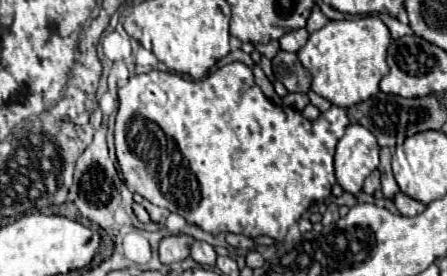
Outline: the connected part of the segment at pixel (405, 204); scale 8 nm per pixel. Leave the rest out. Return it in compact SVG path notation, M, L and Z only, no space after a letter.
M397 193L395 199L393 199L395 207L401 211L401 215L407 215L407 217L413 217L413 215L419 215L421 211L425 211L425 203L421 201L415 201L411 197L407 197L405 193Z

